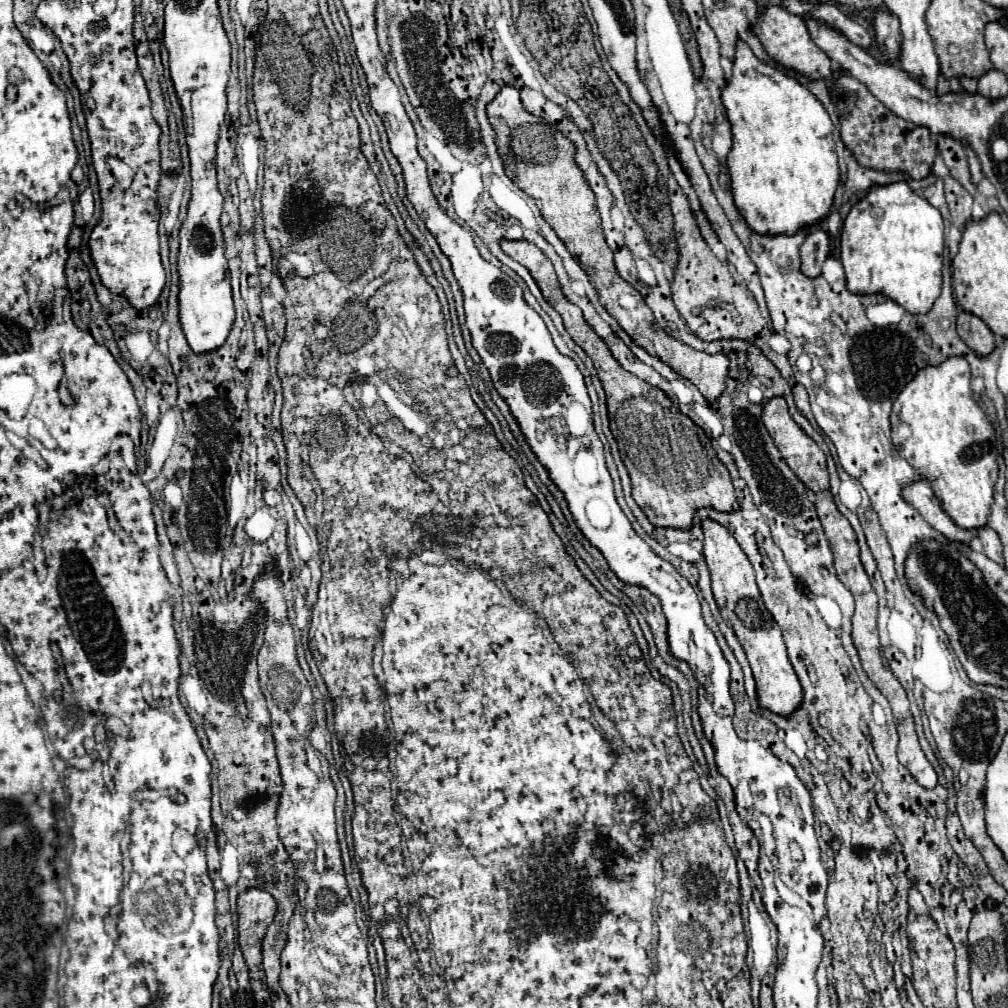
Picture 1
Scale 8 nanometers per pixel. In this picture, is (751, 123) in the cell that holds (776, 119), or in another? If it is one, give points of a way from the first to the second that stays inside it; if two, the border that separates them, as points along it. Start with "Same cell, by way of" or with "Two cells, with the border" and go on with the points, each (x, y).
Same cell, by way of (770, 130)

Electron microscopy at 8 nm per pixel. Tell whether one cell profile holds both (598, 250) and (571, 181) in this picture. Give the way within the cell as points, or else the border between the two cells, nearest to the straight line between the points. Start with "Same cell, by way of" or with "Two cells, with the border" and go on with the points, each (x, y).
Same cell, by way of (576, 216)

